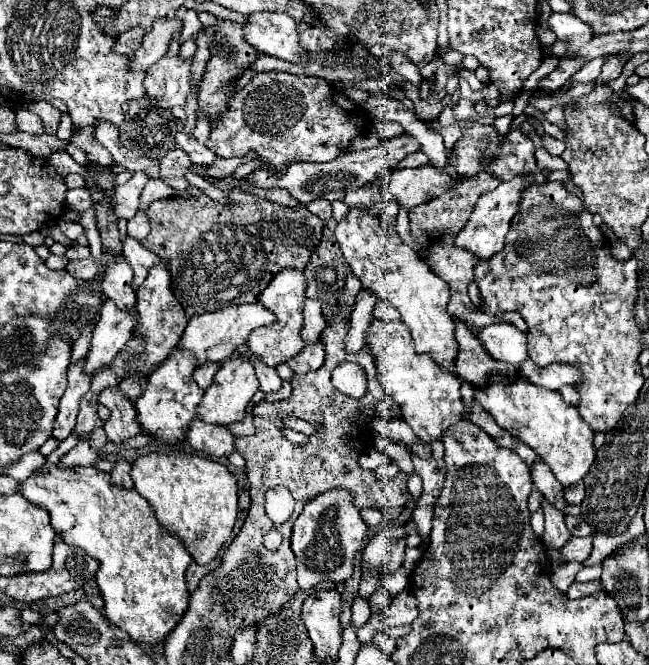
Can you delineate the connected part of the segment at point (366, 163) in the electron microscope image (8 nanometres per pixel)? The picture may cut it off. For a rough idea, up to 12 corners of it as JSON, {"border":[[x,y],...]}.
{"border":[[401,134],[325,164],[295,162],[253,186],[281,186],[309,204],[343,200],[377,180],[421,144]]}

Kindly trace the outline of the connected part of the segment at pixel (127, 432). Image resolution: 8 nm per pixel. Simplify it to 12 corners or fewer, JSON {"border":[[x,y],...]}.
{"border":[[115,386],[101,390],[111,410],[105,434],[123,442],[141,434],[131,400]]}

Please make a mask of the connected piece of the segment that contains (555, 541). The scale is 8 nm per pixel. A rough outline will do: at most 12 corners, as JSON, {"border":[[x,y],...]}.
{"border":[[547,500],[545,514],[545,540],[549,549],[563,548],[571,538],[565,514]]}

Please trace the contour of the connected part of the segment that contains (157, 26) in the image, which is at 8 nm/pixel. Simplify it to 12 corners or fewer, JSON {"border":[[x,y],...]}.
{"border":[[157,18],[135,52],[133,70],[149,70],[181,34],[179,18]]}

